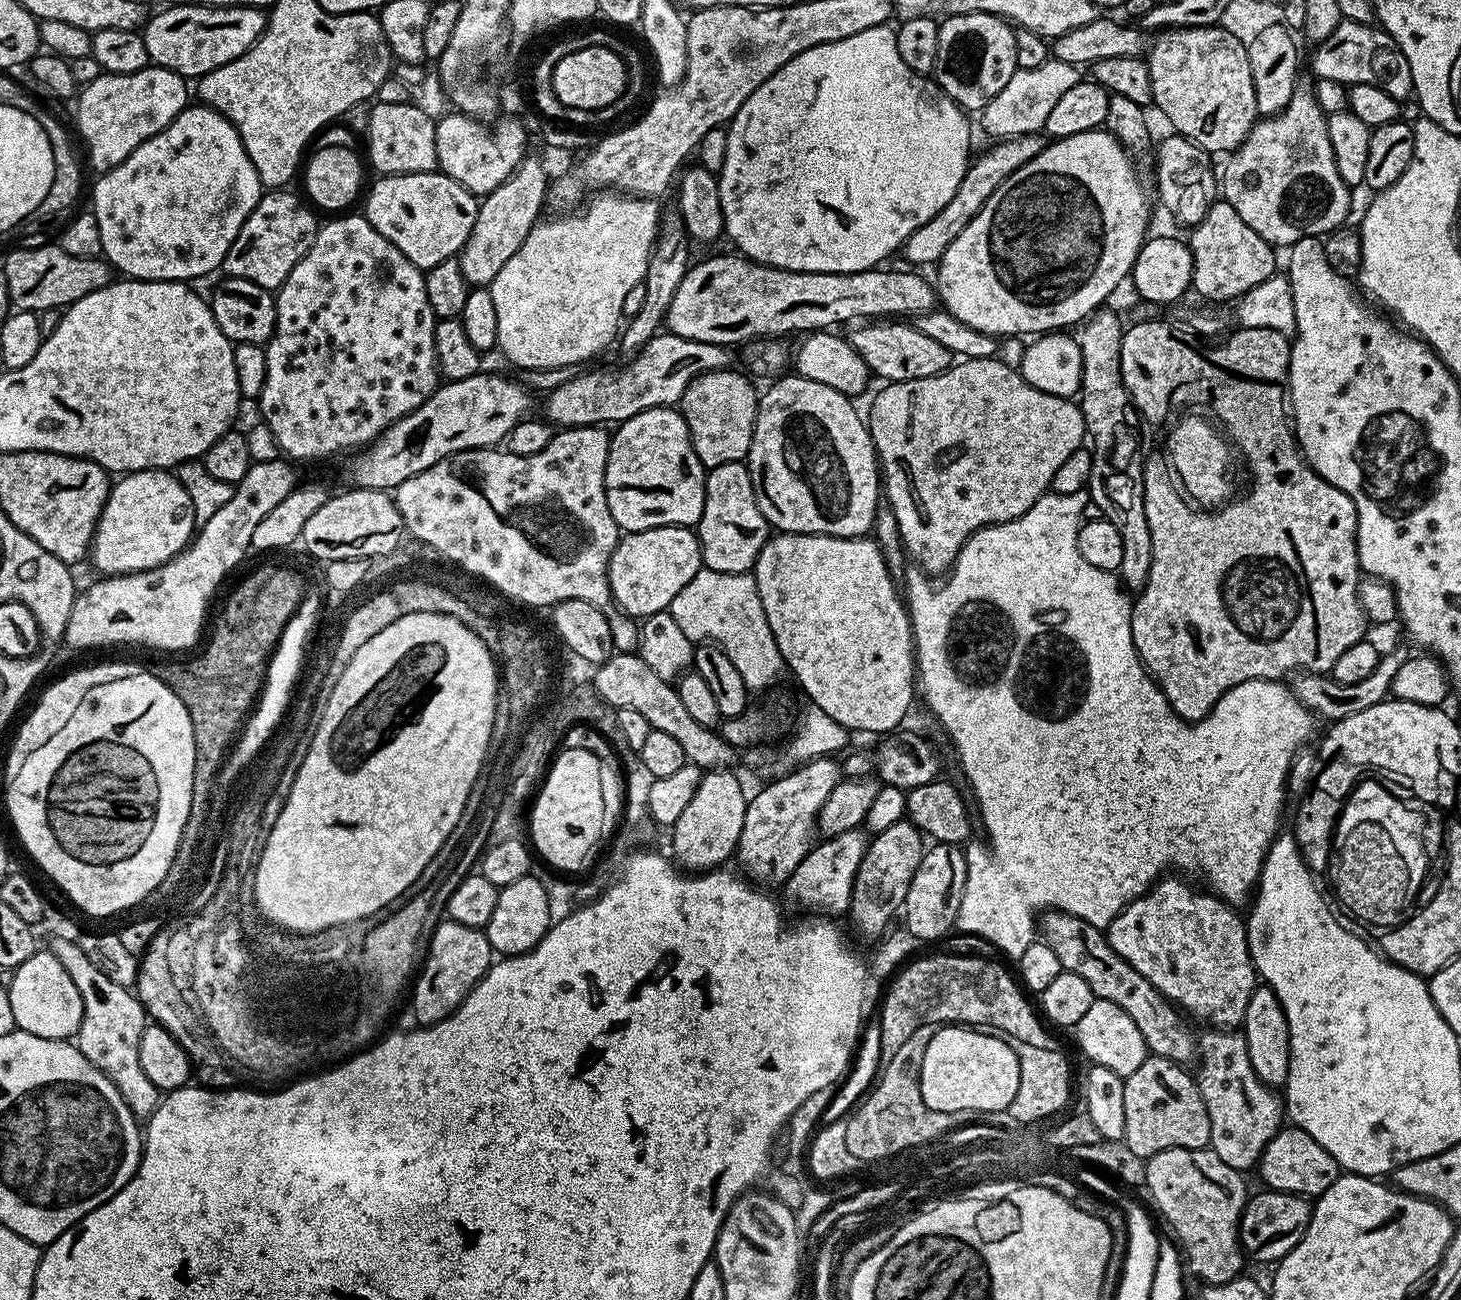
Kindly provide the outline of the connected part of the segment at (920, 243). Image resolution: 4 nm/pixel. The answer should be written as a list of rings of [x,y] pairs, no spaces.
[[[1035,132],[1025,136],[1015,136],[1009,140],[1001,140],[991,146],[993,148],[988,149],[978,160],[973,159],[969,163],[958,190],[954,190],[954,198],[950,198],[950,202],[946,202],[946,206],[942,206],[942,210],[938,210],[938,214],[930,218],[930,222],[926,222],[926,226],[918,226],[918,230],[914,230],[910,238],[906,238],[902,256],[912,263],[909,265],[935,266],[939,264],[942,254],[946,254],[946,246],[950,246],[950,242],[954,242],[954,238],[958,238],[958,234],[966,230],[966,226],[978,214],[978,210],[986,206],[990,194],[994,194],[994,190],[998,190],[1001,182],[1010,178],[1014,170],[1026,166],[1026,162],[1033,160],[1045,148],[1046,140],[1041,133]]]

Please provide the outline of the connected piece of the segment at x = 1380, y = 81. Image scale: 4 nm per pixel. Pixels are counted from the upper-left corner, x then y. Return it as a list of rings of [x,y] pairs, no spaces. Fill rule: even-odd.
[[[1341,19],[1335,30],[1319,41],[1315,48],[1316,53],[1312,56],[1313,77],[1345,86],[1378,86],[1378,90],[1386,90],[1390,98],[1401,102],[1413,95],[1410,62],[1406,62],[1406,54],[1402,54],[1398,42],[1394,42],[1394,38],[1390,38],[1390,34],[1375,23]]]

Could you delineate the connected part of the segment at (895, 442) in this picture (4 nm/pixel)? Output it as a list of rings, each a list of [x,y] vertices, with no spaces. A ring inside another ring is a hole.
[[[1000,358],[961,359],[959,362],[953,363],[952,367],[947,368],[946,371],[939,372],[937,376],[888,382],[883,387],[884,389],[877,394],[872,409],[866,412],[866,423],[872,434],[872,446],[876,450],[879,467],[882,469],[882,488],[894,510],[894,518],[898,518],[898,530],[901,538],[904,539],[907,555],[911,559],[913,556],[917,560],[913,561],[929,574],[947,573],[956,560],[961,546],[967,542],[972,533],[977,532],[980,528],[1010,522],[1014,518],[1026,514],[1026,510],[1030,510],[1030,506],[1034,506],[1034,502],[1038,502],[1038,498],[1049,491],[1054,478],[1054,470],[1058,470],[1062,466],[1062,462],[1066,462],[1066,458],[1070,458],[1070,454],[1074,454],[1086,440],[1084,419],[1080,413],[1079,403],[1062,396],[1046,394],[1042,390],[1030,386],[1030,382],[1026,382],[1013,365],[1011,368],[1010,365],[1003,364]]]

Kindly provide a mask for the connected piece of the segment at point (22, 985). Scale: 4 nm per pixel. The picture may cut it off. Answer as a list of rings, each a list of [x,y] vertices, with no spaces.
[[[38,950],[22,966],[11,973],[12,984],[7,985],[10,994],[10,1007],[14,1010],[14,1022],[17,1029],[30,1034],[38,1034],[38,1038],[51,1040],[68,1040],[75,1037],[78,1026],[82,1022],[82,998],[78,994],[78,986],[70,982],[70,974],[66,974],[66,966],[54,958],[51,950]]]

